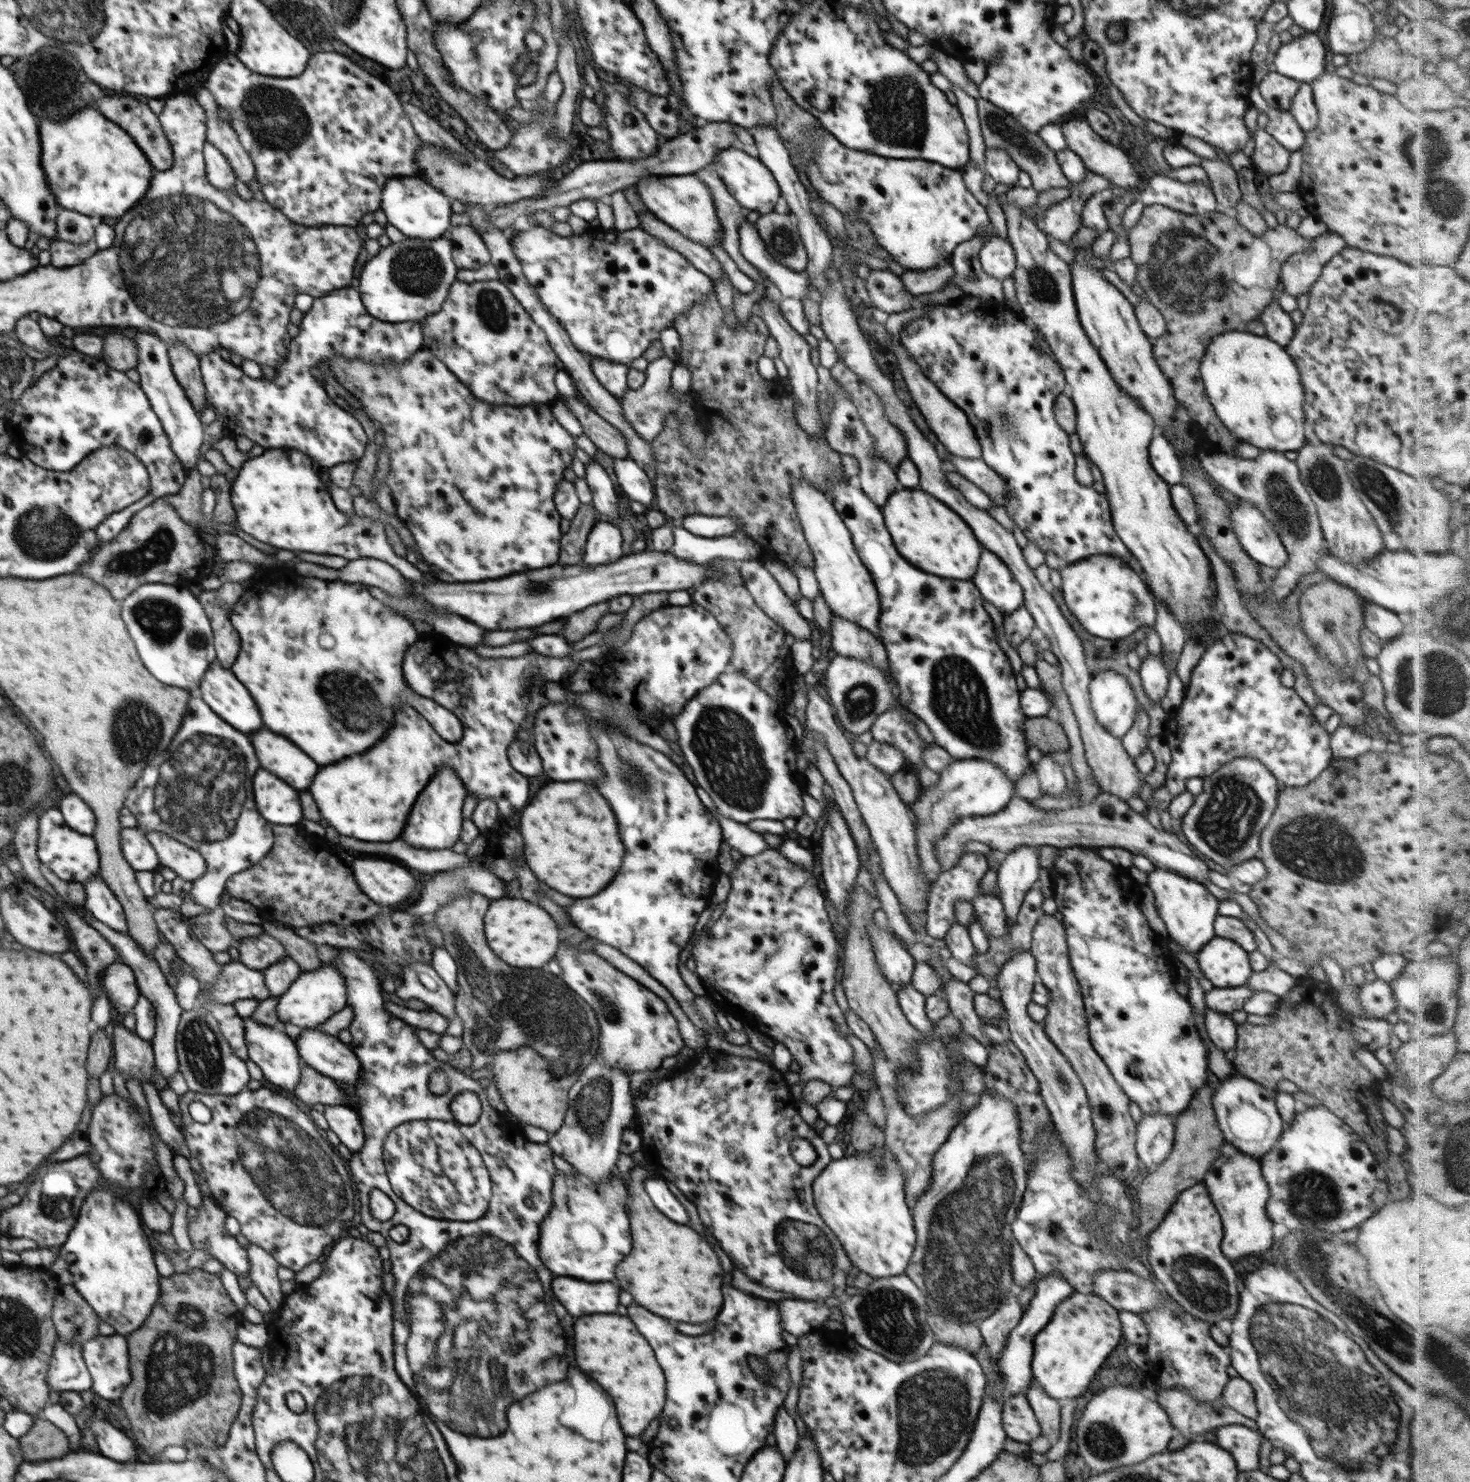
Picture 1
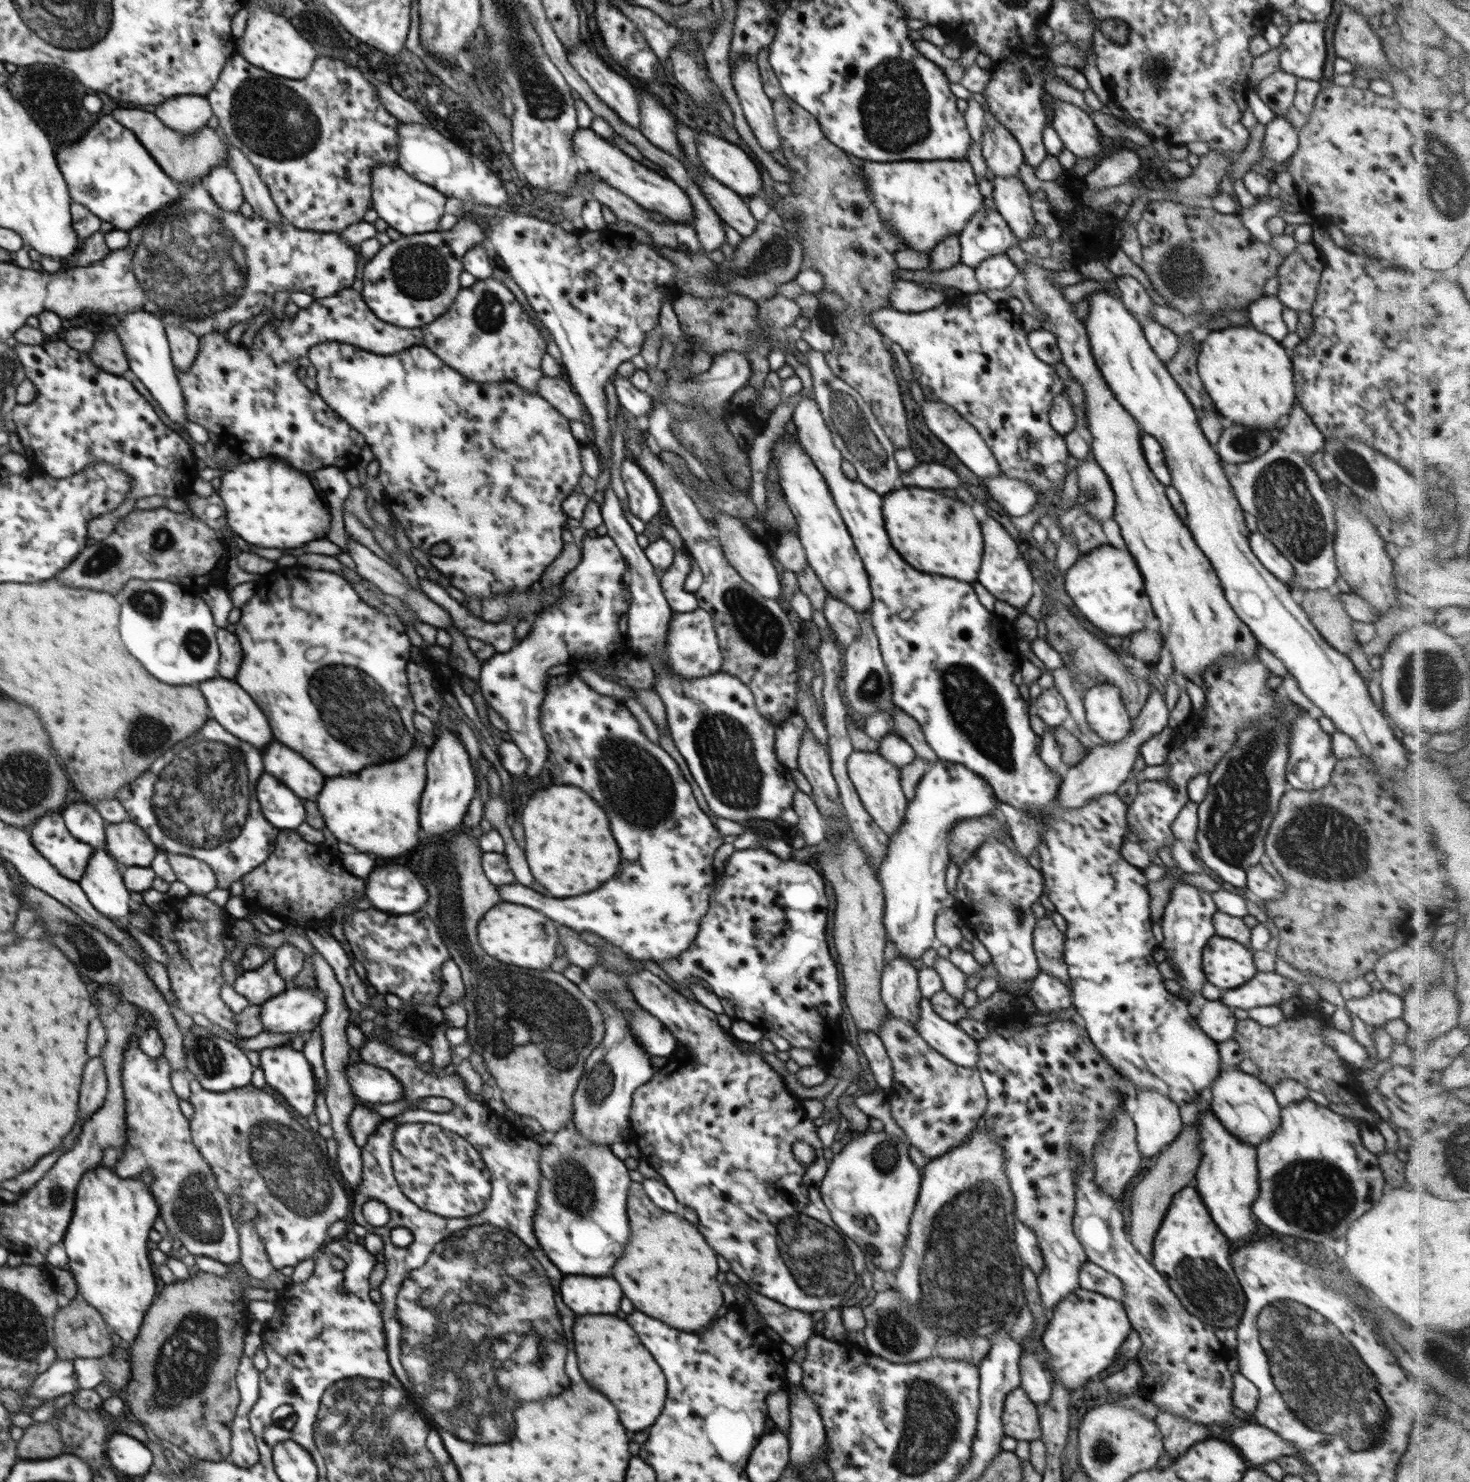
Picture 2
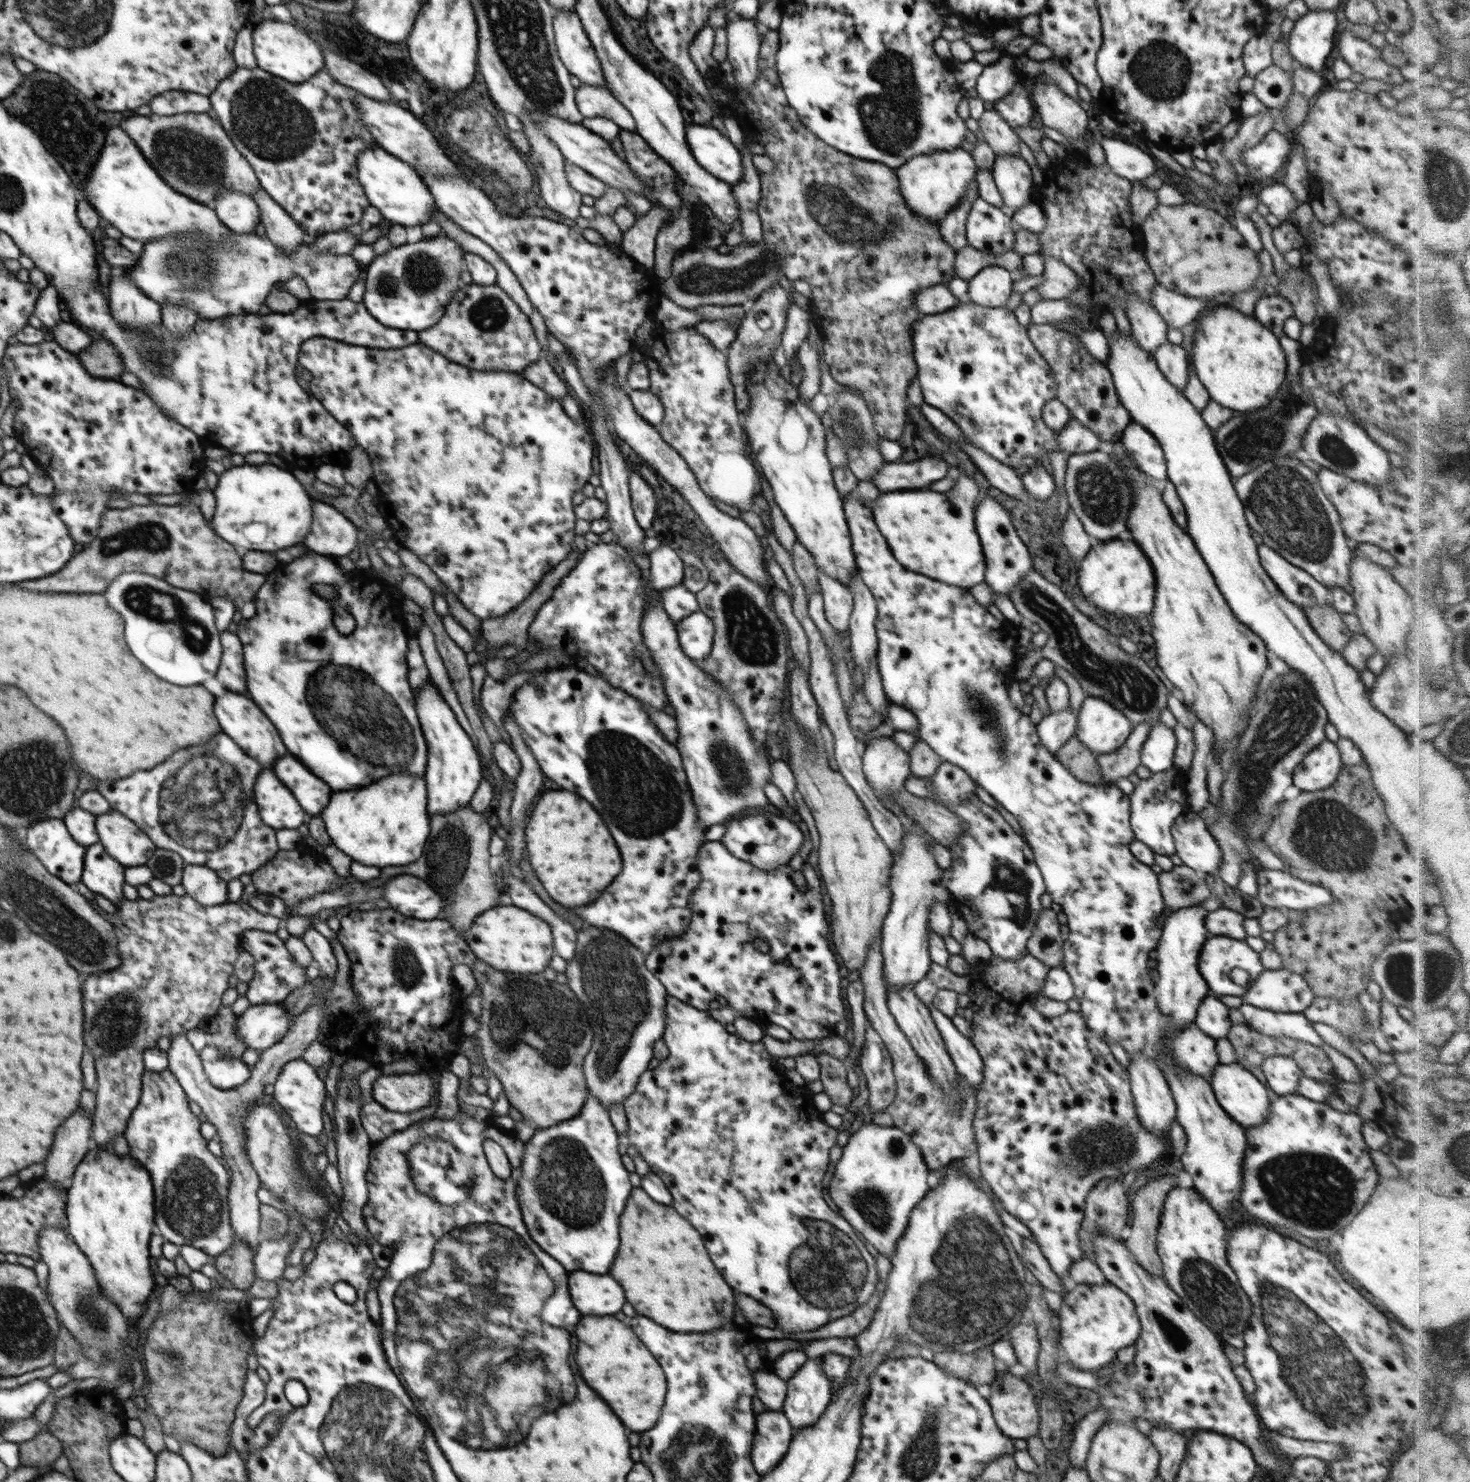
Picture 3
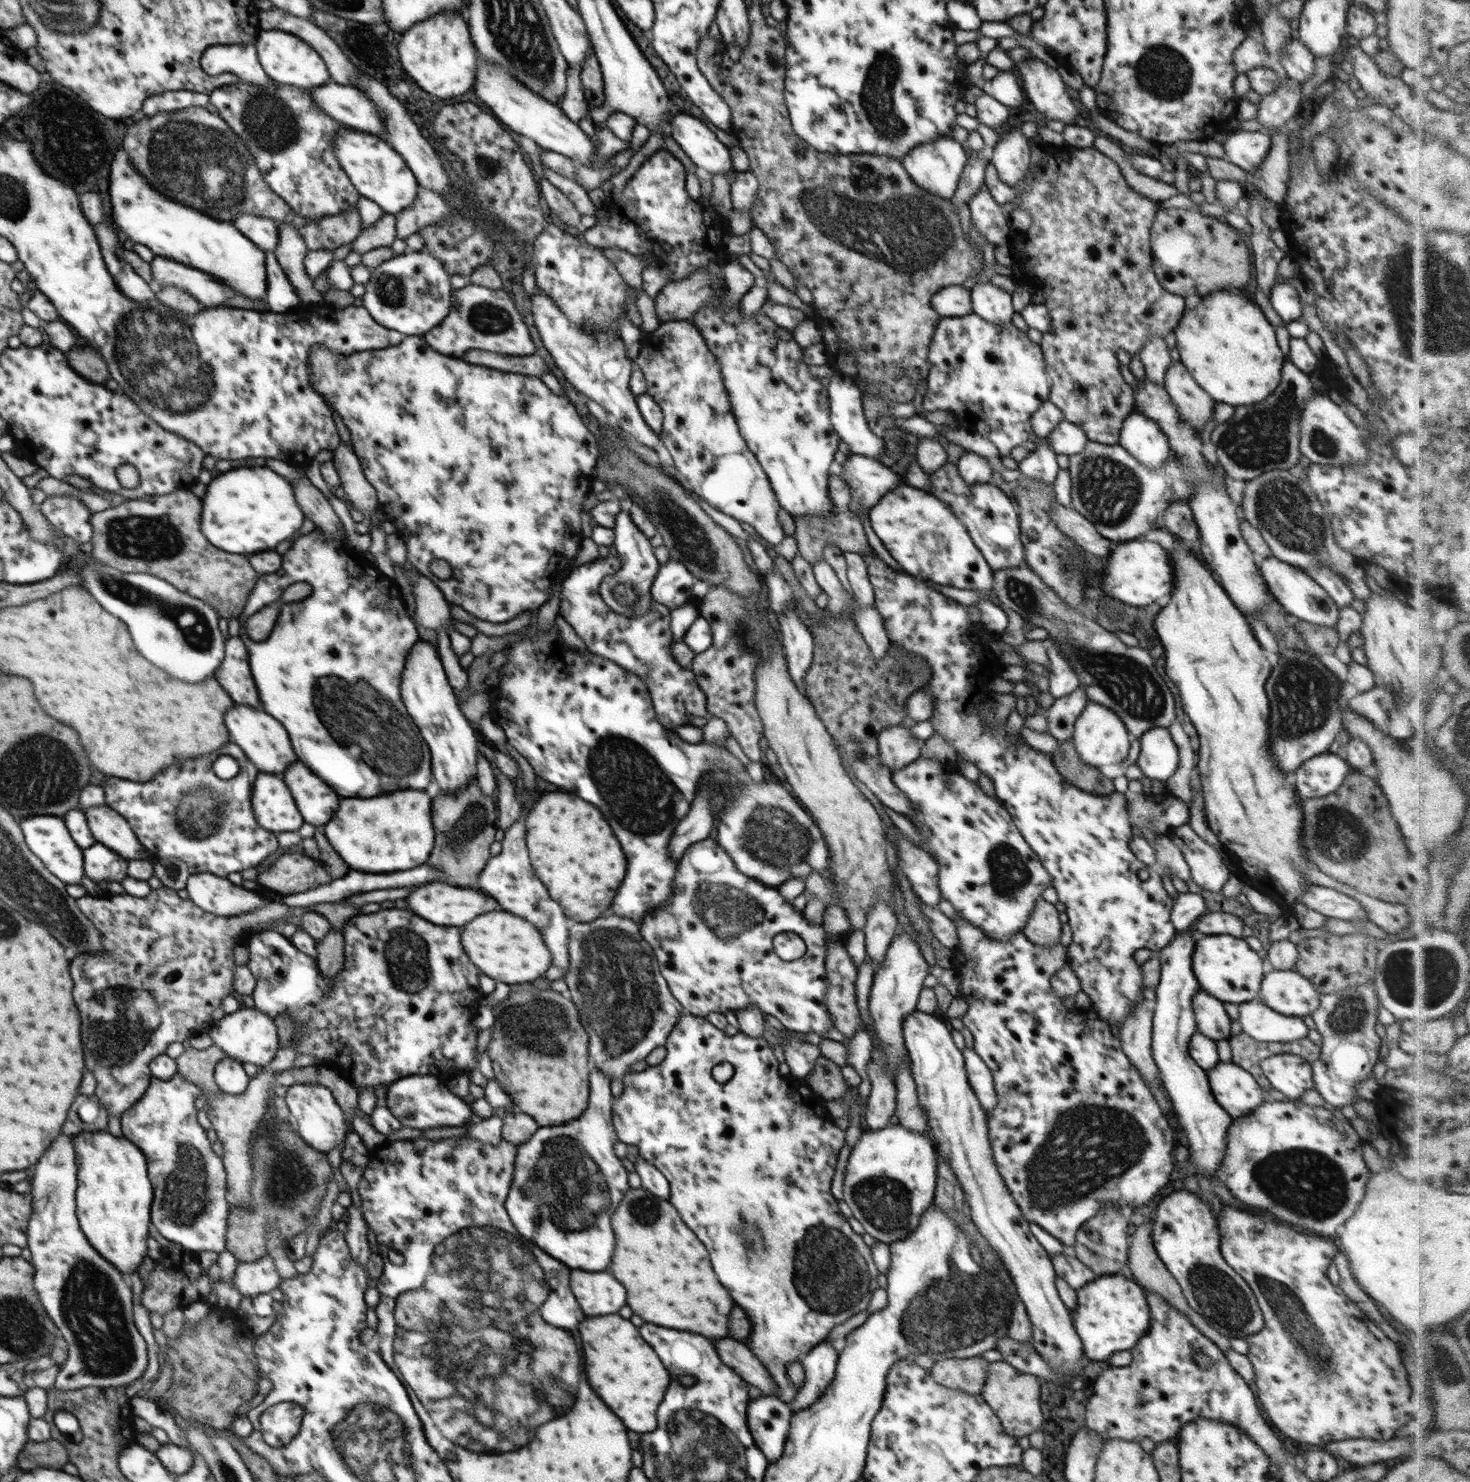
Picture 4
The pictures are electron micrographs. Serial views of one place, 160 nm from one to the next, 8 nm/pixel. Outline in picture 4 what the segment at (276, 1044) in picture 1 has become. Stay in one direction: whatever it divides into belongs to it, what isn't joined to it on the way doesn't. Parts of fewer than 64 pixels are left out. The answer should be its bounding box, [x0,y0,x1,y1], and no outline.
[285,1082,348,1153]

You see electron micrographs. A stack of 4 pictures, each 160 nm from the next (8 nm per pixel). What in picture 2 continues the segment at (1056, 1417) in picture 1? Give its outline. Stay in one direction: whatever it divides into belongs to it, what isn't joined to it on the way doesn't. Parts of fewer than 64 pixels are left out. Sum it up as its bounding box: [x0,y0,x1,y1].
[1019,1352,1051,1403]

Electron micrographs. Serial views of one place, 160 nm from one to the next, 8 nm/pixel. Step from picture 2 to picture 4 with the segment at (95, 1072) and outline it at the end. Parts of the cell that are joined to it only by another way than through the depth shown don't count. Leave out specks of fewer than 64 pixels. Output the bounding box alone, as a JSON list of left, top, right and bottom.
[28,1136,148,1391]

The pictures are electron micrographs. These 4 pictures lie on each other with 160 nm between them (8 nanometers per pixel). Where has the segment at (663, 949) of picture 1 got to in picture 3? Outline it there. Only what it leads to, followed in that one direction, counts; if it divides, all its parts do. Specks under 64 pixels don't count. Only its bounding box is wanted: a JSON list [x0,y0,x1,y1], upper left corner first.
[509,665,706,954]

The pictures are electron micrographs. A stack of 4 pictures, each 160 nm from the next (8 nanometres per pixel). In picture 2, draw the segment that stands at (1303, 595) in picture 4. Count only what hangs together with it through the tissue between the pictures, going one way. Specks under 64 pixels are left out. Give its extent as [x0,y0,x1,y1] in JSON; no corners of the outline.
[1248,530,1295,584]

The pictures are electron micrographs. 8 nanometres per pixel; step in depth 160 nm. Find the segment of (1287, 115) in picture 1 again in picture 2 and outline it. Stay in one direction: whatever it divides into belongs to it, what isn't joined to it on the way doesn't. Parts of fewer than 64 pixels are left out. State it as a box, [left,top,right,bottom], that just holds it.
[1261,116,1299,164]

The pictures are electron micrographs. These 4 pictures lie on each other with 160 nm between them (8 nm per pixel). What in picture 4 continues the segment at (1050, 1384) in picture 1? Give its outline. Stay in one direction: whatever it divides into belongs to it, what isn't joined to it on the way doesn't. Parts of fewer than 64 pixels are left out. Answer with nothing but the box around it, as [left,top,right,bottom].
[1071,1273,1150,1365]

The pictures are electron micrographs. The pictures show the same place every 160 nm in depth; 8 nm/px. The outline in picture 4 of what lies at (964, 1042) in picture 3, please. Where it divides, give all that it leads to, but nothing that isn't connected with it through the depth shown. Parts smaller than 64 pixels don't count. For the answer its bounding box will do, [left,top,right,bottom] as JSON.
[962,1048,998,1112]

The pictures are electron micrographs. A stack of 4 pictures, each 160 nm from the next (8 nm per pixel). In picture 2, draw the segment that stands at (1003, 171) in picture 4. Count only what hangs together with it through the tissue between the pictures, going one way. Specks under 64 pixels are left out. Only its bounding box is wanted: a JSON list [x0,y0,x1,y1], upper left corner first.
[993,176,1037,240]

